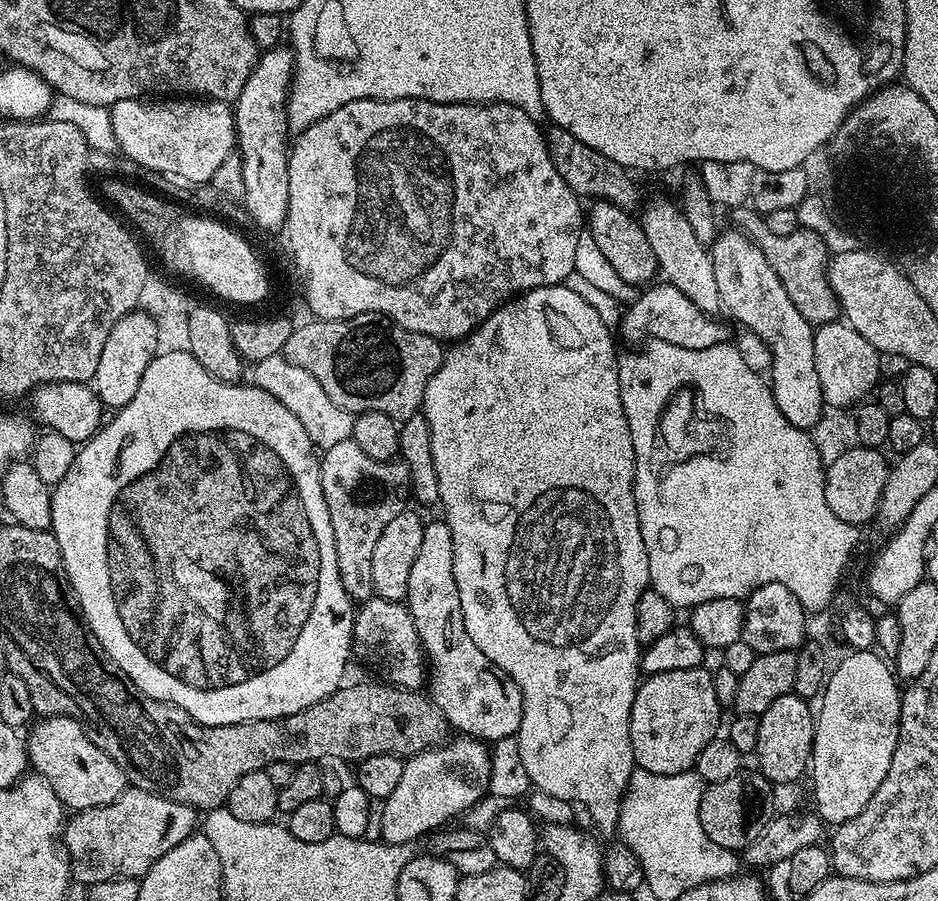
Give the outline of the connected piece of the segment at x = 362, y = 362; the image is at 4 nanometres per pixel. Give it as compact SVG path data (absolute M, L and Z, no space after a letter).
M377 312L358 314L345 320L309 319L309 324L297 323L292 329L282 355L296 366L318 380L322 389L330 396L332 402L353 414L382 410L382 414L390 414L398 422L417 415L421 411L426 394L426 386L430 378L442 366L445 345L441 341L430 338L426 334L418 334L414 330L406 330L398 326L390 318L380 316Z

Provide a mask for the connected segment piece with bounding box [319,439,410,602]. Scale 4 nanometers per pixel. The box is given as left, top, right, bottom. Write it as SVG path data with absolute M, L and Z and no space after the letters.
M348 439L331 446L319 457L320 481L322 494L326 498L326 506L330 510L330 522L334 526L334 550L338 554L338 574L342 578L342 586L353 602L369 600L374 595L373 559L374 545L382 530L395 516L406 511L410 500L410 485L408 483L408 467L396 460L379 460L370 458L354 441Z

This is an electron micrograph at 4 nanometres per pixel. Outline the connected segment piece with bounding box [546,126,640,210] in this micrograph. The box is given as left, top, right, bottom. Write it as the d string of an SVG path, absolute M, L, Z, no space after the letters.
M555 126L549 127L549 129L546 132L548 153L554 162L554 170L558 170L558 174L562 174L562 182L566 182L566 186L570 186L570 190L574 190L581 198L589 196L589 201L592 202L605 200L619 208L635 209L635 204L640 200L640 188L632 181L633 173L629 169L618 166L618 162L610 162L610 158L606 158L606 154L598 154L598 150L590 150L590 146L586 146L586 142L578 142L578 138L574 138L574 134Z

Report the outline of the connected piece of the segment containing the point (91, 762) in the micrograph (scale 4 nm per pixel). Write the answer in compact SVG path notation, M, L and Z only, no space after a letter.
M46 716L37 719L31 725L30 731L32 733L27 733L26 736L29 765L34 769L35 775L46 778L46 782L50 782L54 794L58 794L65 809L81 812L87 808L106 806L114 802L114 798L121 796L124 789L129 787L124 772L114 762L114 758L110 758L110 754L94 746L94 742L88 737L88 729L80 721L69 716Z

